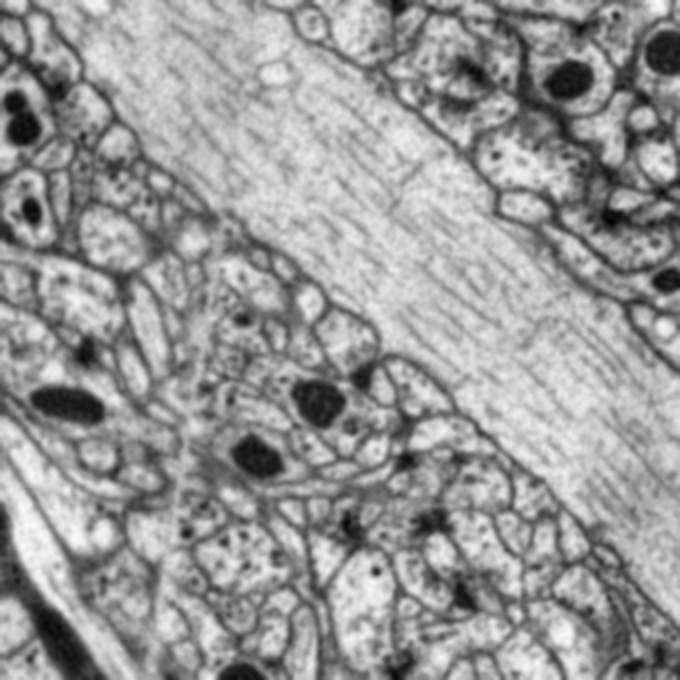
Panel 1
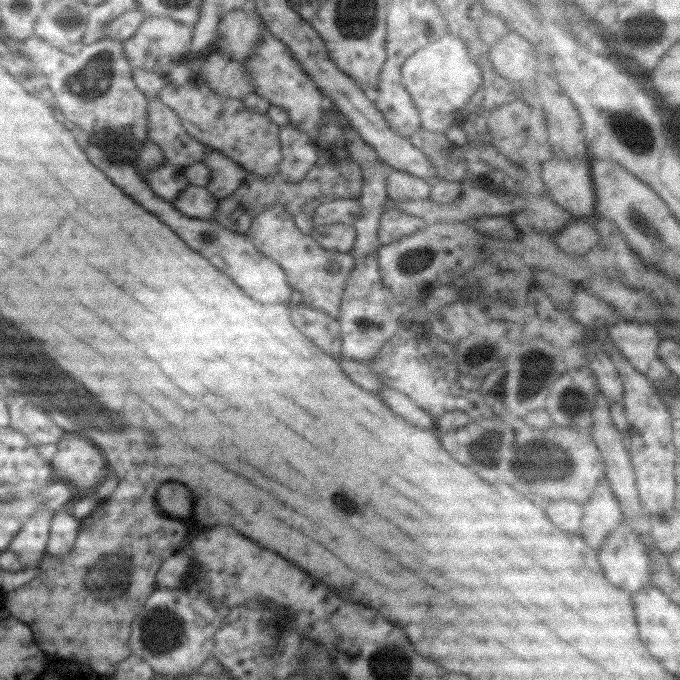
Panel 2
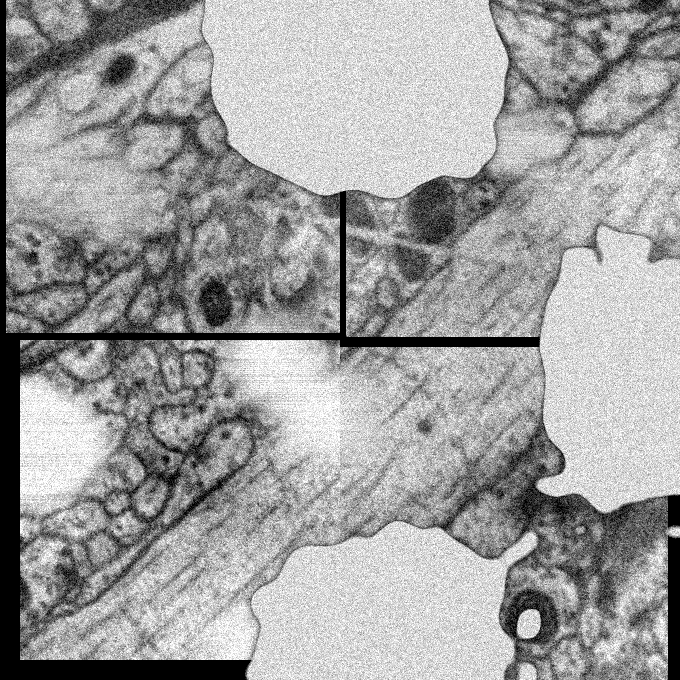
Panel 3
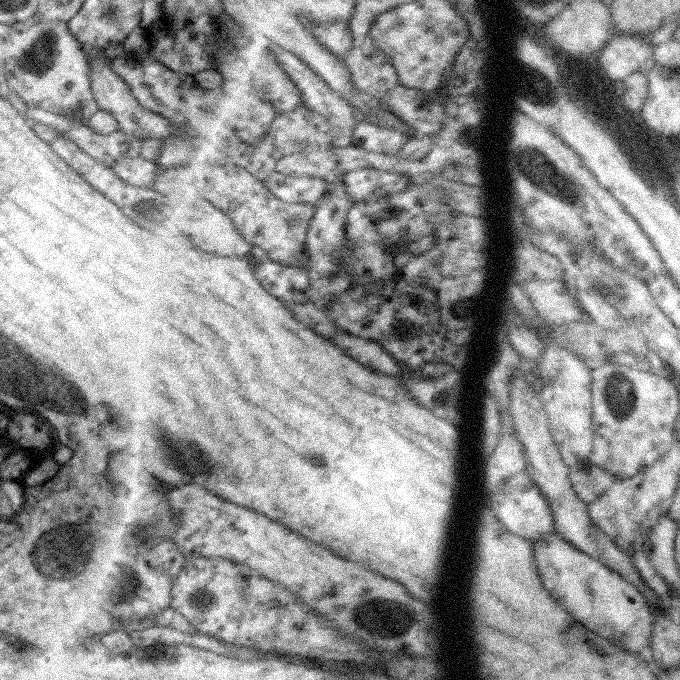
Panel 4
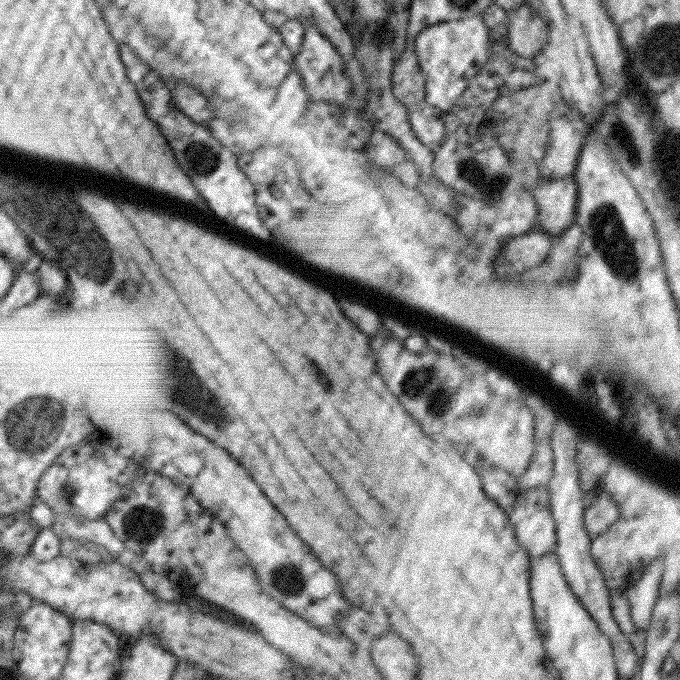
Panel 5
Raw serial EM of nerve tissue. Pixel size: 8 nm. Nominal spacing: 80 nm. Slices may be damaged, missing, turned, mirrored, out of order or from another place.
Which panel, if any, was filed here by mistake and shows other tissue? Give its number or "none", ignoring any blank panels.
none

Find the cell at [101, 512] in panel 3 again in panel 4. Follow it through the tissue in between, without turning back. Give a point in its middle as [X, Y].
[112, 95]

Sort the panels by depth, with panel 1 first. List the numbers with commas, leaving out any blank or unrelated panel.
1, 3, 2, 4, 5

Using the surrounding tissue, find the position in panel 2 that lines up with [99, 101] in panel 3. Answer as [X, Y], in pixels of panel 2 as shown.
[603, 118]

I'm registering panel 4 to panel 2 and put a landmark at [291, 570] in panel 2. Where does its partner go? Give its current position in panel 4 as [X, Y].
[256, 523]

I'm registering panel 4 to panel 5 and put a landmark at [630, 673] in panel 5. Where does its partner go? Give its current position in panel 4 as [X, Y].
[666, 614]

